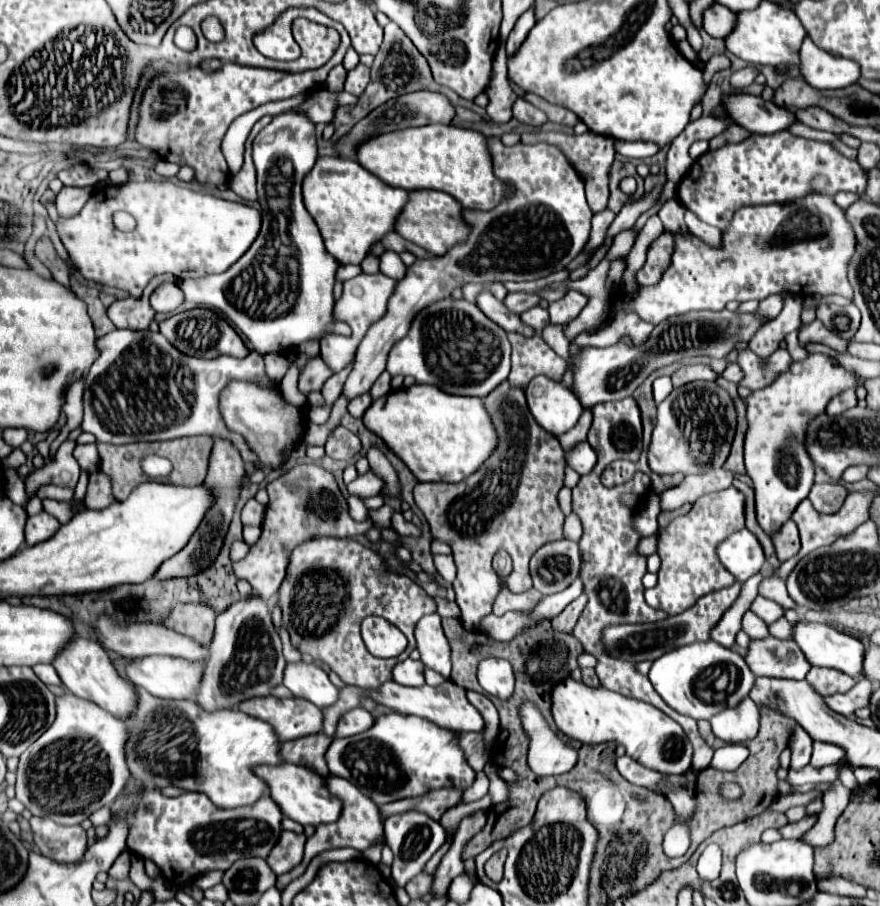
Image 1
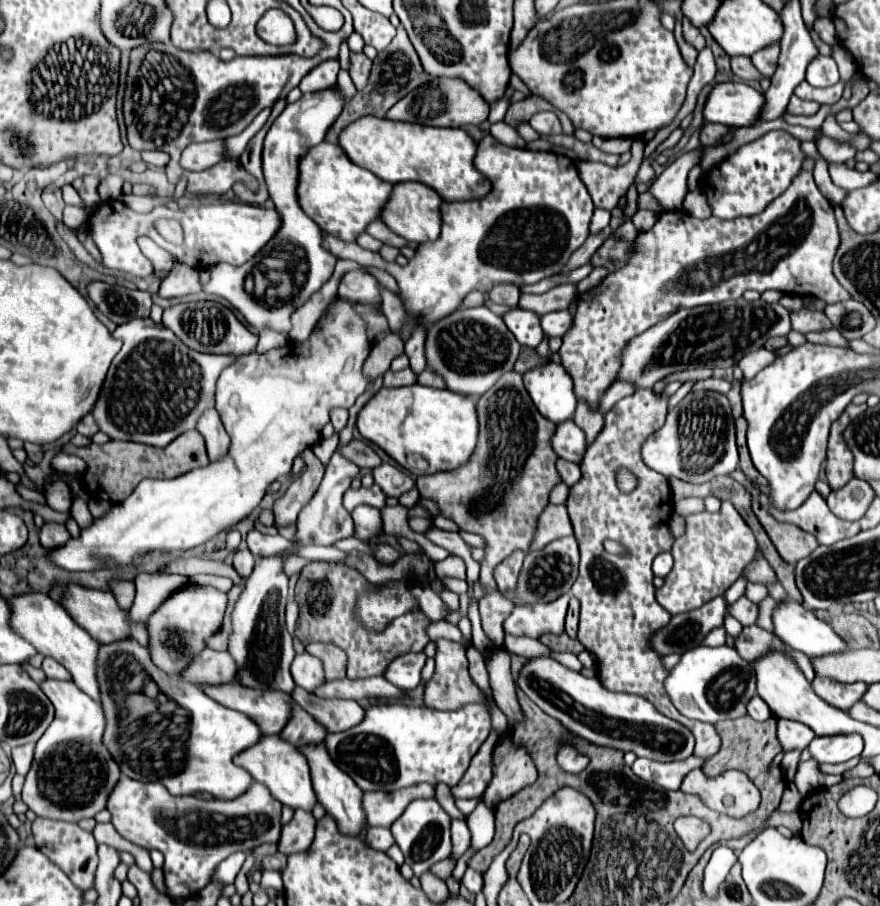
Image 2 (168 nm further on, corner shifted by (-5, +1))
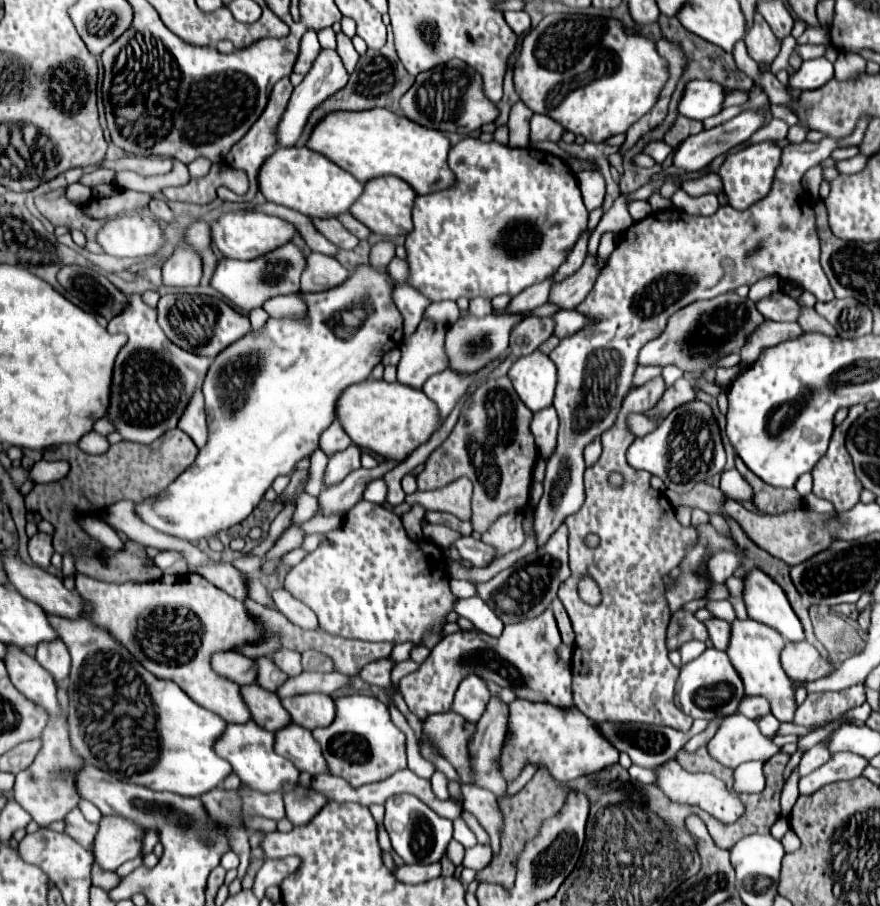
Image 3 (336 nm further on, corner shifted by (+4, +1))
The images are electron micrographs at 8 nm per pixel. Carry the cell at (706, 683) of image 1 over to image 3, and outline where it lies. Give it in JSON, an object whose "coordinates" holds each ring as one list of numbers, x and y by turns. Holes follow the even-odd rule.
{"coordinates":[[708,647,700,657,682,665,676,681,674,703,692,719,714,719,718,715,732,715,738,709,738,701,744,697,744,685,724,651]]}

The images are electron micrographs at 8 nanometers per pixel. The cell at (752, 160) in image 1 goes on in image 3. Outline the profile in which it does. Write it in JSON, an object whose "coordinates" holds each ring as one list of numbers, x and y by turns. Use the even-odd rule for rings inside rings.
{"coordinates":[[762,141,746,147,744,151,728,155,718,171,724,185,724,193,728,197,728,205,744,211,750,205,754,205,754,201,764,199,772,189,772,181,780,165,780,157,782,157,782,149,776,145,776,141]]}

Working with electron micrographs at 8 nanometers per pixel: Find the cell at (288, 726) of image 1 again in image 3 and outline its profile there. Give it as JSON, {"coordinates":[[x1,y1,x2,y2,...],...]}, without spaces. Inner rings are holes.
{"coordinates":[[78,573,76,589,82,597,94,601,94,617,88,619,110,629,152,675,172,679,192,701,218,713,226,723,252,721,240,687,210,669,210,653,232,651,262,637,260,625,252,621,242,601,226,595,196,573,162,575,146,583,108,583]]}

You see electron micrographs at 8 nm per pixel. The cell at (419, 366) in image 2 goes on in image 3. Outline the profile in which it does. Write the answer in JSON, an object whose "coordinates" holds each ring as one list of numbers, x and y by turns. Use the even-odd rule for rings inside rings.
{"coordinates":[[396,285,392,289,392,299,400,315,404,317,404,339,406,339,416,331,418,323,422,321,424,309,430,305,430,301,426,301,426,297,422,297,416,289,410,289,410,285]]}

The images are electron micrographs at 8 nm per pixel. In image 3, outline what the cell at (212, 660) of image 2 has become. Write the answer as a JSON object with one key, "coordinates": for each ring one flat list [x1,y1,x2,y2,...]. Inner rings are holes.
{"coordinates":[[220,651,220,653,214,653,212,659,212,669,224,677,224,679,230,679,238,685,250,685,254,683,254,661,236,653,236,651]]}

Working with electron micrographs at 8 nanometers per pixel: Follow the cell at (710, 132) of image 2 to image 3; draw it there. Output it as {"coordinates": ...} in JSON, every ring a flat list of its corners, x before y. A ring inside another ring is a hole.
{"coordinates":[[678,117,674,127,666,133,666,143,672,147,678,147,684,139,688,139,690,135,696,135,704,129,702,121,694,121,694,119,686,119,686,117]]}

